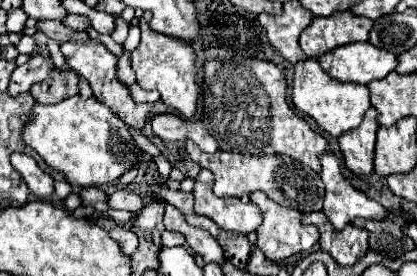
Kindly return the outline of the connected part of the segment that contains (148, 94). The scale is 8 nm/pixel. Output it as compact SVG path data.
M137 83L131 85L129 91L131 91L133 101L137 101L137 103L155 103L155 101L159 101L159 91L145 91Z

